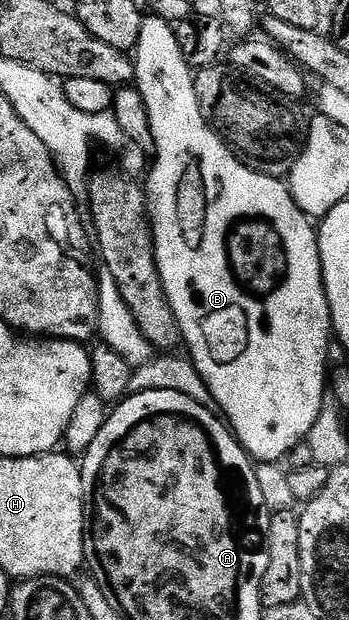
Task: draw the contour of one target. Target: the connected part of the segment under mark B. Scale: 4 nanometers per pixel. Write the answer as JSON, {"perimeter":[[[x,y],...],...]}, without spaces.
{"perimeter":[[[154,17],[144,18],[141,37],[133,52],[133,58],[135,60],[134,86],[141,93],[141,97],[145,97],[145,109],[149,109],[149,125],[153,129],[155,142],[153,152],[155,164],[147,175],[147,183],[145,182],[147,213],[151,221],[151,235],[155,238],[155,264],[159,270],[167,304],[173,309],[173,317],[179,326],[182,346],[184,348],[187,346],[186,354],[195,366],[195,371],[205,381],[209,393],[213,393],[215,407],[229,420],[229,426],[234,431],[235,438],[247,450],[247,454],[259,463],[279,463],[290,456],[298,443],[306,440],[307,434],[317,421],[317,413],[321,413],[321,409],[325,406],[323,394],[326,396],[329,391],[327,348],[333,342],[333,328],[331,307],[327,304],[327,290],[323,284],[323,266],[319,256],[319,237],[316,228],[307,214],[295,204],[295,198],[292,197],[288,184],[283,179],[275,179],[272,175],[264,175],[262,171],[256,171],[254,167],[240,159],[208,125],[206,117],[201,113],[201,105],[197,101],[193,68],[185,61],[181,53],[181,45],[177,45],[175,28],[172,24]]]}

